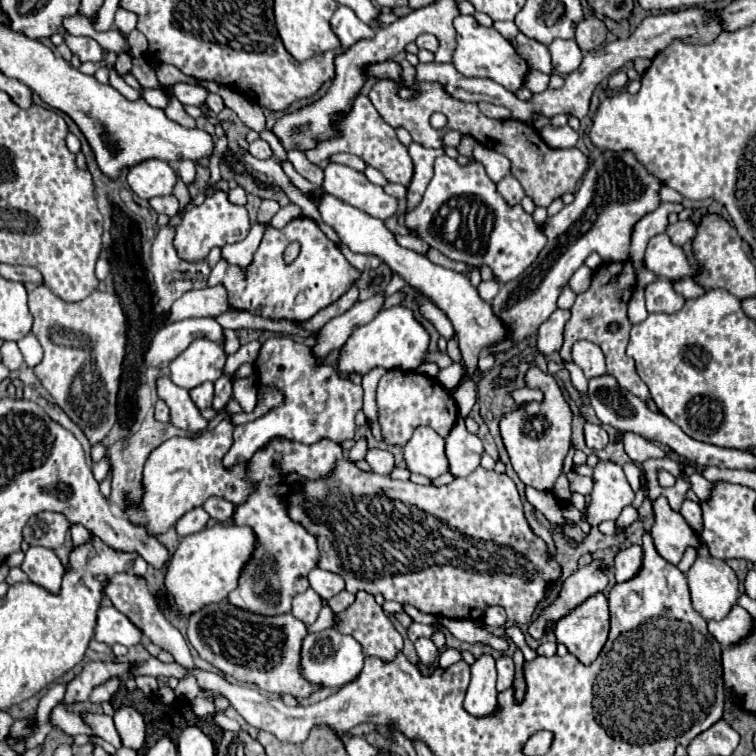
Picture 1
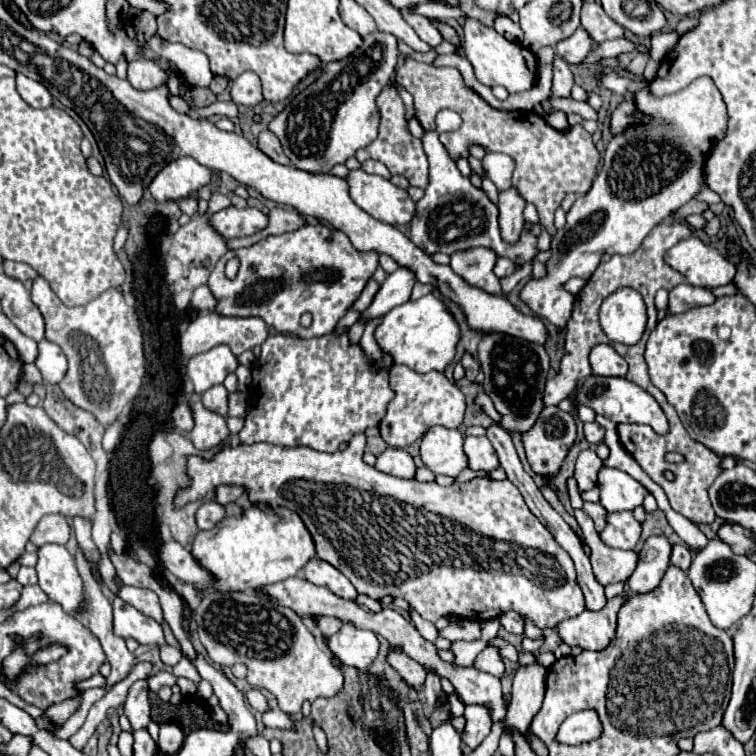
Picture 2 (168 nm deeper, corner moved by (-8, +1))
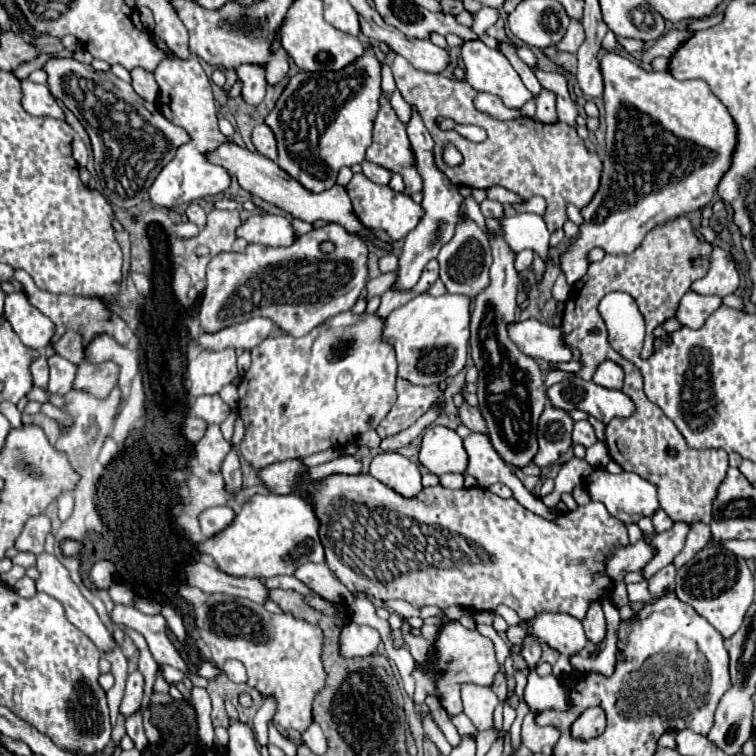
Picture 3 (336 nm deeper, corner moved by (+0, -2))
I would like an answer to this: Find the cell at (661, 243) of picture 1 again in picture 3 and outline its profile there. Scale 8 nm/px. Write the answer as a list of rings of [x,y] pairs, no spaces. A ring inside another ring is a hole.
[[[714,246],[712,254],[708,256],[708,262],[710,262],[708,274],[692,282],[692,290],[698,294],[714,294],[720,298],[736,292],[740,284],[740,276],[732,254]]]

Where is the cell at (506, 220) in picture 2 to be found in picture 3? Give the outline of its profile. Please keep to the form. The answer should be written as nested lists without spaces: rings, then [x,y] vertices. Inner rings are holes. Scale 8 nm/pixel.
[[[486,218],[486,228],[490,232],[488,238],[494,256],[494,262],[490,266],[490,286],[476,296],[476,306],[470,322],[470,332],[472,332],[470,354],[474,366],[478,368],[478,382],[476,382],[478,410],[482,412],[488,424],[492,446],[502,456],[502,460],[516,468],[522,468],[528,462],[532,462],[538,450],[536,424],[546,404],[546,392],[538,362],[522,354],[506,332],[506,324],[516,320],[516,310],[518,310],[516,304],[518,272],[514,270],[516,254],[504,240],[500,218]]]

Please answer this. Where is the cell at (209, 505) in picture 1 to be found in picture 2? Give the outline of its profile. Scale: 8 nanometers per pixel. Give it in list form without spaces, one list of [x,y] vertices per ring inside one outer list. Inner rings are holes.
[[[220,485],[220,487],[216,489],[216,501],[218,501],[220,505],[232,503],[232,501],[236,501],[244,491],[246,491],[244,487],[236,487],[236,485]]]

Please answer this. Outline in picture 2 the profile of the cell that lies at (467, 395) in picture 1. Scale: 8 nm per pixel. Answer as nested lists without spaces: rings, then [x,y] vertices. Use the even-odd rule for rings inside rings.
[[[468,353],[462,357],[462,367],[464,367],[464,371],[466,371],[466,379],[470,379],[470,381],[474,381],[474,377],[476,377],[476,373],[480,371],[479,363],[476,363]]]

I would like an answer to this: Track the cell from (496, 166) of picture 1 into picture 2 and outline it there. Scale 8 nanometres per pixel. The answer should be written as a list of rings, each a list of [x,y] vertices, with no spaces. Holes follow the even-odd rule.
[[[492,153],[486,155],[482,159],[482,165],[490,177],[490,181],[498,187],[498,191],[506,191],[512,187],[510,179],[512,179],[512,171],[514,171],[514,163],[508,155],[504,153]]]

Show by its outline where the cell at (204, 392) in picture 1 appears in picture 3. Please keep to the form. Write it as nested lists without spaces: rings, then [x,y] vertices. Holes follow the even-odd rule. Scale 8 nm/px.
[[[218,394],[198,396],[196,402],[190,408],[190,414],[202,418],[208,424],[222,424],[228,418],[230,408],[228,408],[228,404]]]

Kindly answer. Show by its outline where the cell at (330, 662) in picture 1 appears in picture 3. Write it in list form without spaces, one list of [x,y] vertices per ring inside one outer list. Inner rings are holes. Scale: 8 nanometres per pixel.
[[[348,622],[340,632],[340,656],[344,658],[366,658],[376,652],[380,634],[372,626],[358,626]]]

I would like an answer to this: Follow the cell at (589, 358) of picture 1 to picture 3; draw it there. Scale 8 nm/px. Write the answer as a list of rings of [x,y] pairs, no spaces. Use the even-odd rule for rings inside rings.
[[[606,360],[606,362],[602,362],[602,364],[596,368],[592,380],[594,380],[596,384],[604,386],[604,388],[614,388],[614,390],[618,390],[618,388],[622,388],[624,372],[622,372],[622,368],[620,368],[616,362]]]

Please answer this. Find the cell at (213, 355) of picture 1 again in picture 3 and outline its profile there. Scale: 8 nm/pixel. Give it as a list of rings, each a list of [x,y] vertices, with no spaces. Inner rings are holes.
[[[232,348],[210,352],[202,350],[198,358],[188,364],[188,380],[190,380],[190,394],[218,394],[222,386],[230,384],[238,376],[236,370],[236,354]]]

